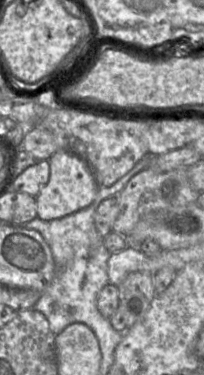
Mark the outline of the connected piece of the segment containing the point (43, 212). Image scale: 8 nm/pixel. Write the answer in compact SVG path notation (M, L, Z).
M57 150L48 161L49 180L36 196L37 217L44 221L51 221L90 206L97 195L99 185L86 162L64 150Z

